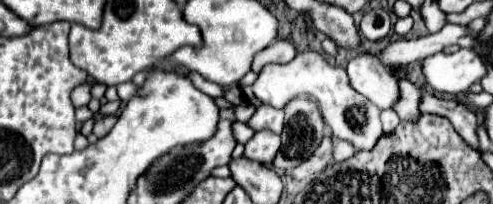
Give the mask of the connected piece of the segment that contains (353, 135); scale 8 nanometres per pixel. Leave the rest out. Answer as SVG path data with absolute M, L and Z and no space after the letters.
M313 51L297 53L297 57L285 65L263 67L257 80L253 85L246 86L243 93L249 101L255 97L259 103L267 103L267 105L273 105L277 109L281 109L293 97L315 97L321 115L323 115L325 123L329 125L333 137L349 141L357 151L371 151L375 147L375 143L383 137L381 119L379 119L381 109L375 107L363 95L359 95L349 85L345 69L331 67L323 59L323 55L313 53Z

